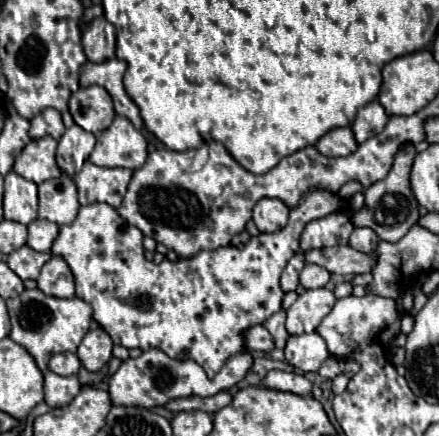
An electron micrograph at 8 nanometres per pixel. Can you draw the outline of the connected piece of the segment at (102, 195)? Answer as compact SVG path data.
M85 161L81 171L77 171L73 177L79 189L79 203L89 205L105 201L111 207L119 207L127 191L131 173L133 173L131 169L123 167L107 169L107 167L97 167L91 161Z

